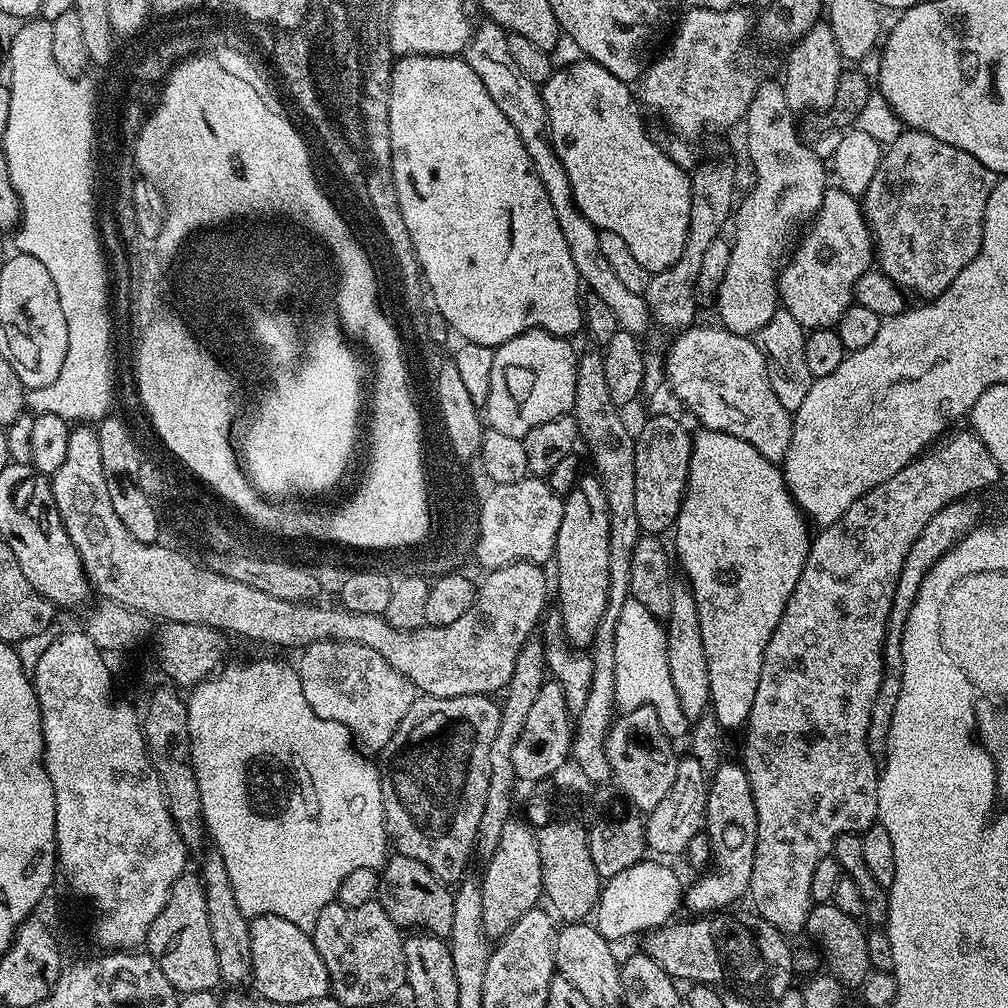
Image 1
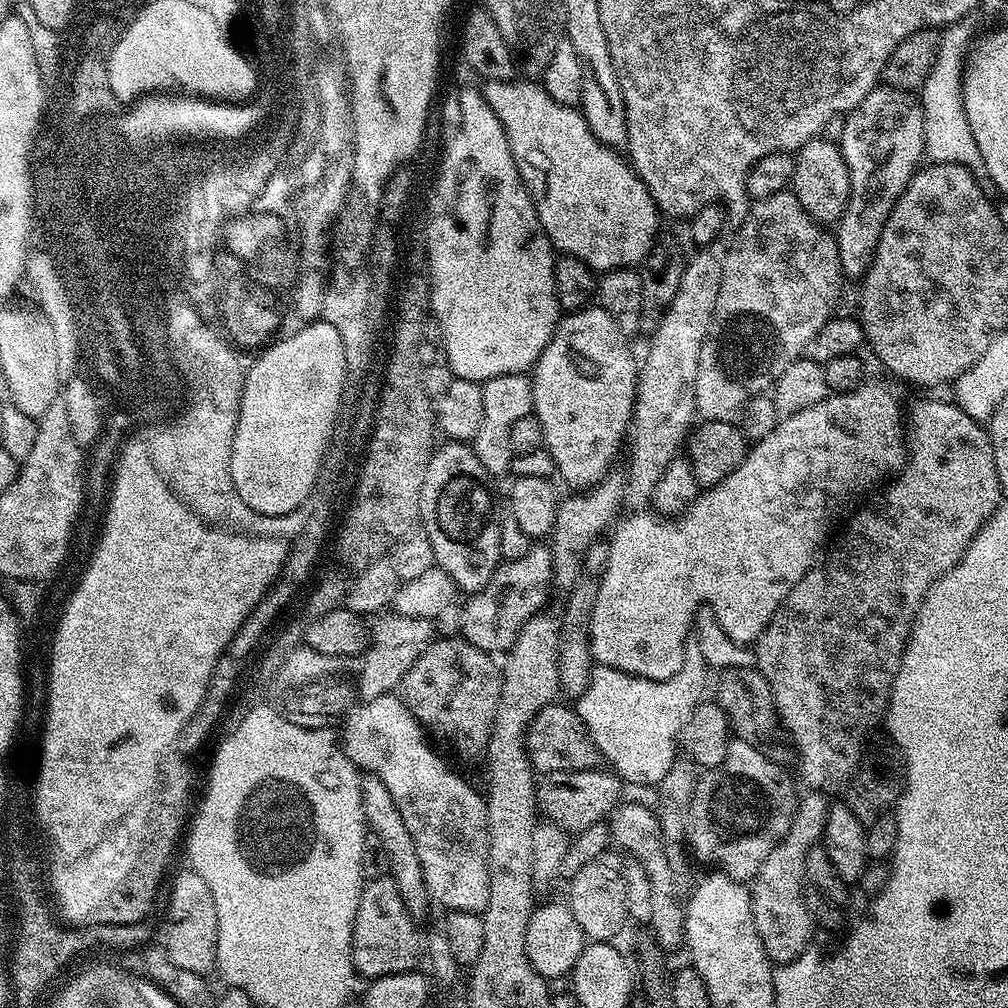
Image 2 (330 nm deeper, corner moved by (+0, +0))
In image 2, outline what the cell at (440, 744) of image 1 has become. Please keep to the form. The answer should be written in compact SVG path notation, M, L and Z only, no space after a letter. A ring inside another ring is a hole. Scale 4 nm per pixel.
M459 635L440 639L433 639L418 662L404 673L402 699L420 725L468 760L487 749L500 697L502 668L489 653Z

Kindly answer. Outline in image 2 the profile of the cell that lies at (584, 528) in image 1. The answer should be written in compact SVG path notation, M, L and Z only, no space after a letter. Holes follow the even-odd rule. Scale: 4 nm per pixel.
M585 306L561 315L546 350L542 350L531 369L532 410L542 426L544 447L554 458L558 476L572 487L569 489L592 488L613 471L615 464L612 463L619 452L621 455L622 445L630 432L632 407L636 405L638 364L635 359L632 361L628 344L629 341L618 330L618 322L614 322L604 308Z

